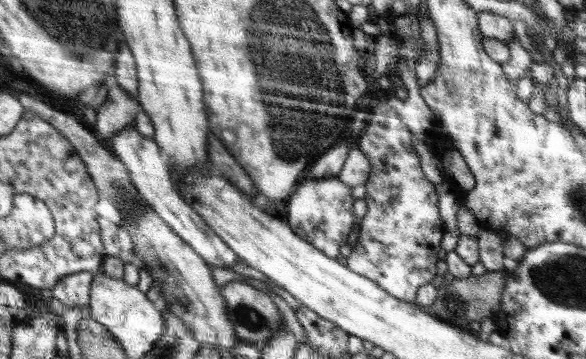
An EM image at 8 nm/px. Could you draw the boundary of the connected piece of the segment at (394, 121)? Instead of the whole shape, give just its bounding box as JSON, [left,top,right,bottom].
[345,105,443,302]

